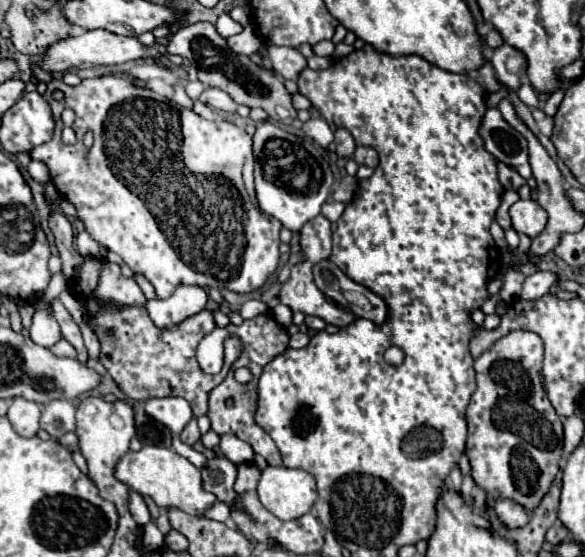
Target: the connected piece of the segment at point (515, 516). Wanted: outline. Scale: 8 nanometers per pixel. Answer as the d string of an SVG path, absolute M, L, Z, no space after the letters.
M499 499L495 503L495 515L507 529L517 529L523 527L529 521L529 513L523 507L517 507L517 503L509 503L507 499Z

